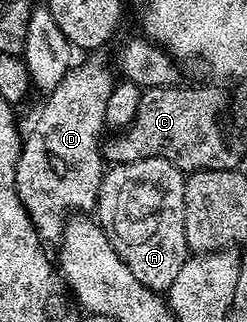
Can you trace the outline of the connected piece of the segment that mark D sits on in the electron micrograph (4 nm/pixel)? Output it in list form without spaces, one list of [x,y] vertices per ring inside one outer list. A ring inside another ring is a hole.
[[[82,62],[67,70],[64,80],[60,80],[60,84],[56,84],[54,90],[49,91],[45,95],[46,103],[42,106],[42,111],[38,114],[38,119],[34,122],[34,127],[30,130],[30,135],[27,133],[22,139],[22,151],[18,157],[16,164],[16,188],[20,200],[24,204],[24,208],[28,212],[28,216],[32,220],[32,224],[36,228],[36,232],[42,237],[43,243],[57,243],[62,237],[62,233],[66,231],[66,223],[75,212],[90,212],[98,205],[98,193],[100,192],[100,184],[102,183],[102,175],[104,173],[104,159],[102,156],[102,148],[104,145],[104,133],[107,129],[106,117],[104,116],[104,108],[108,108],[108,96],[112,92],[116,81],[116,74],[113,69],[110,70],[102,62]]]

